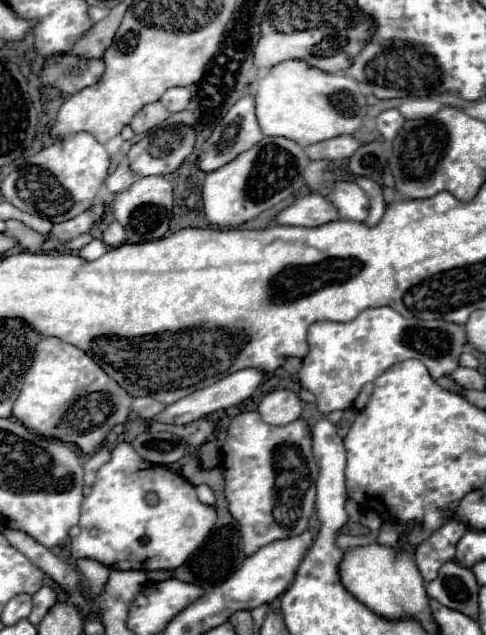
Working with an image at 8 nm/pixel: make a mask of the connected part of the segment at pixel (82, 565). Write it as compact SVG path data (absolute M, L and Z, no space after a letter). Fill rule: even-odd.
M78 559L76 567L80 571L80 575L84 577L84 581L88 583L88 587L92 589L92 593L100 593L104 583L108 581L108 573L110 569L104 567L102 563L96 563L92 559Z

